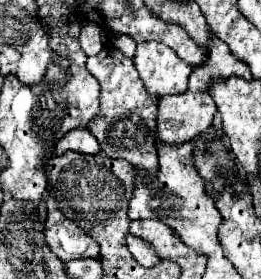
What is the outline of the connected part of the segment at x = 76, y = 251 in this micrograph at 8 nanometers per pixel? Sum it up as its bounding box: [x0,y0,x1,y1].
[44,195,98,263]

